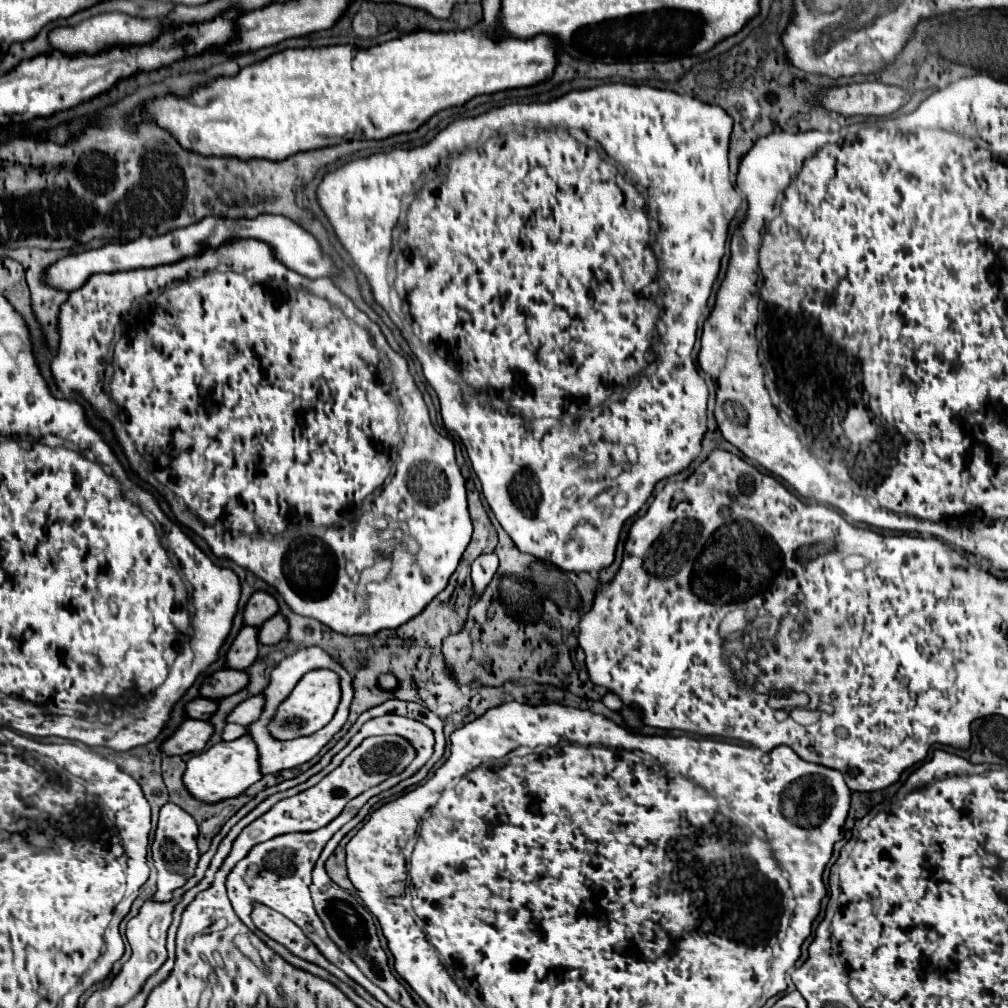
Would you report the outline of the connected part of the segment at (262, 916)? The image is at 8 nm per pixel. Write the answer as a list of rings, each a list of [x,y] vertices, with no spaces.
[[[252,904],[252,922],[256,924],[258,930],[262,930],[264,934],[268,934],[270,938],[274,938],[276,942],[284,944],[286,948],[290,948],[296,956],[308,960],[308,962],[314,962],[318,966],[322,966],[324,970],[328,970],[330,974],[338,976],[342,982],[350,984],[352,986],[352,978],[346,976],[338,966],[334,966],[332,962],[328,962],[320,950],[304,936],[304,932],[292,922],[288,920],[286,916],[278,914],[276,910],[264,906],[264,904]]]

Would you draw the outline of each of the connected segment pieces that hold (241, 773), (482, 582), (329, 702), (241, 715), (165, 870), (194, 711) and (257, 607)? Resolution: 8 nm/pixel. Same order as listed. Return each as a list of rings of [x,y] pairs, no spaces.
[[[250,732],[244,736],[232,740],[232,742],[220,742],[214,744],[210,750],[200,752],[188,760],[188,768],[184,772],[184,784],[196,796],[198,800],[204,800],[208,804],[214,804],[216,800],[234,798],[242,794],[248,786],[258,782],[262,778],[260,762],[258,762],[258,748],[252,740]]]
[[[482,554],[472,564],[472,582],[476,588],[476,596],[490,584],[494,572],[498,568],[498,556],[496,554]]]
[[[328,668],[310,670],[308,674],[304,674],[300,678],[300,682],[292,690],[292,694],[280,704],[276,716],[274,716],[272,724],[270,724],[270,732],[280,740],[292,740],[292,738],[308,736],[308,734],[320,730],[336,714],[336,708],[340,704],[340,696],[342,696],[340,676],[336,672],[332,672]]]
[[[252,696],[248,700],[244,700],[242,704],[238,704],[232,714],[226,718],[226,722],[234,722],[234,724],[240,724],[244,726],[246,730],[250,728],[250,724],[254,724],[258,718],[260,718],[260,712],[264,710],[264,704],[266,704],[266,698],[264,696]]]
[[[172,802],[160,808],[158,828],[152,842],[152,858],[158,870],[158,890],[154,894],[154,900],[170,900],[172,890],[184,886],[186,880],[194,874],[200,858],[200,852],[196,848],[196,838],[198,838],[198,824],[188,812],[184,812]]]
[[[200,696],[200,698],[192,700],[192,702],[186,706],[186,714],[188,714],[188,718],[208,720],[208,718],[216,712],[216,708],[218,708],[218,702],[216,702],[216,700]]]
[[[258,590],[252,594],[244,608],[244,622],[250,626],[262,626],[264,620],[272,618],[278,612],[278,602],[272,594]]]

